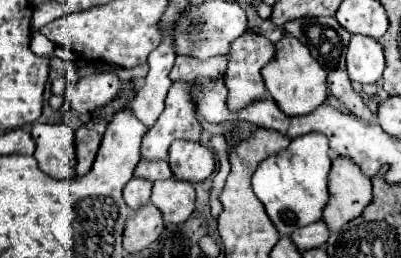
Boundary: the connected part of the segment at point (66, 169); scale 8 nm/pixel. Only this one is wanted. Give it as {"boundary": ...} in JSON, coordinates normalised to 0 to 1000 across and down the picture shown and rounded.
{"boundary":[[[152,473],[152,481],[82,481],[77,527],[87,535],[92,581],[87,612],[97,651],[127,682],[172,698],[187,690],[192,612],[187,612],[187,504]]]}

